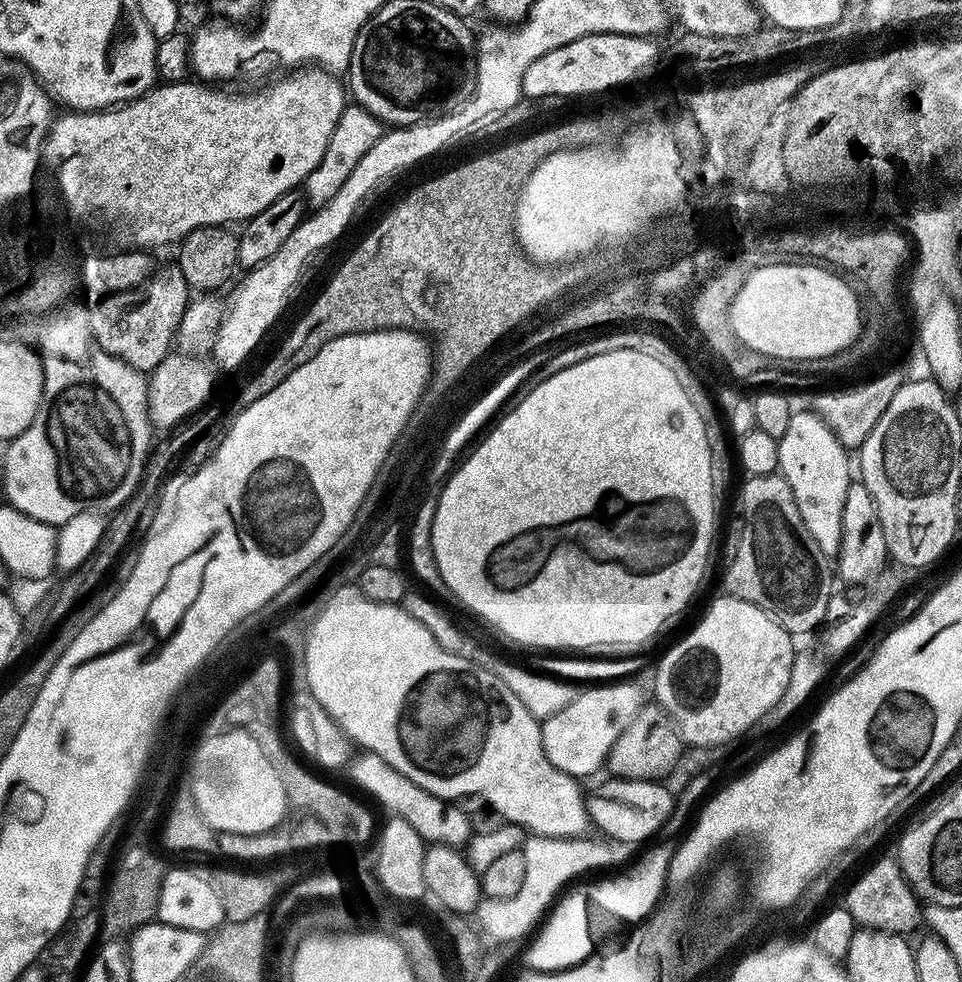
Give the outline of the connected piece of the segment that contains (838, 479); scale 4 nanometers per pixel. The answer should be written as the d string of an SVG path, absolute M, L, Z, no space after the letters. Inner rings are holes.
M811 410L793 411L786 434L778 438L779 475L787 480L794 502L798 502L798 514L802 514L806 530L810 530L814 542L818 542L829 558L841 551L842 510L846 506L846 490L850 483L848 456L830 426Z

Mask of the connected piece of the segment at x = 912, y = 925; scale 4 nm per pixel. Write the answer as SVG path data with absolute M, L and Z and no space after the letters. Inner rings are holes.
M895 859L872 864L848 888L848 897L842 900L857 925L875 928L878 932L909 934L922 924L922 904L904 876Z

